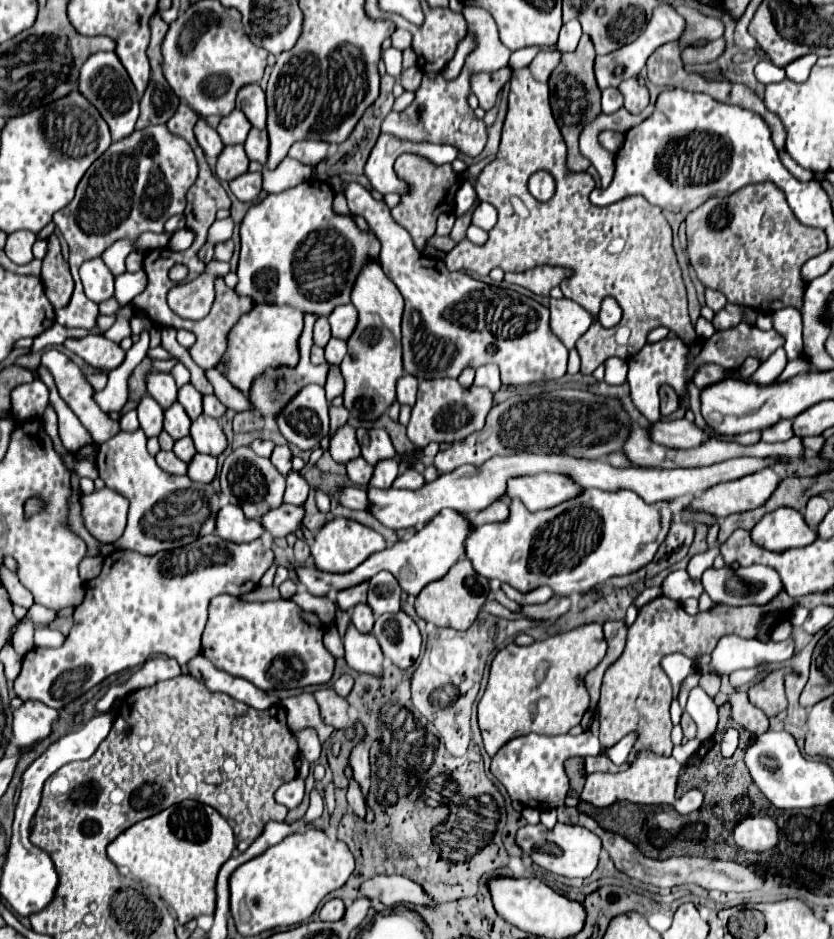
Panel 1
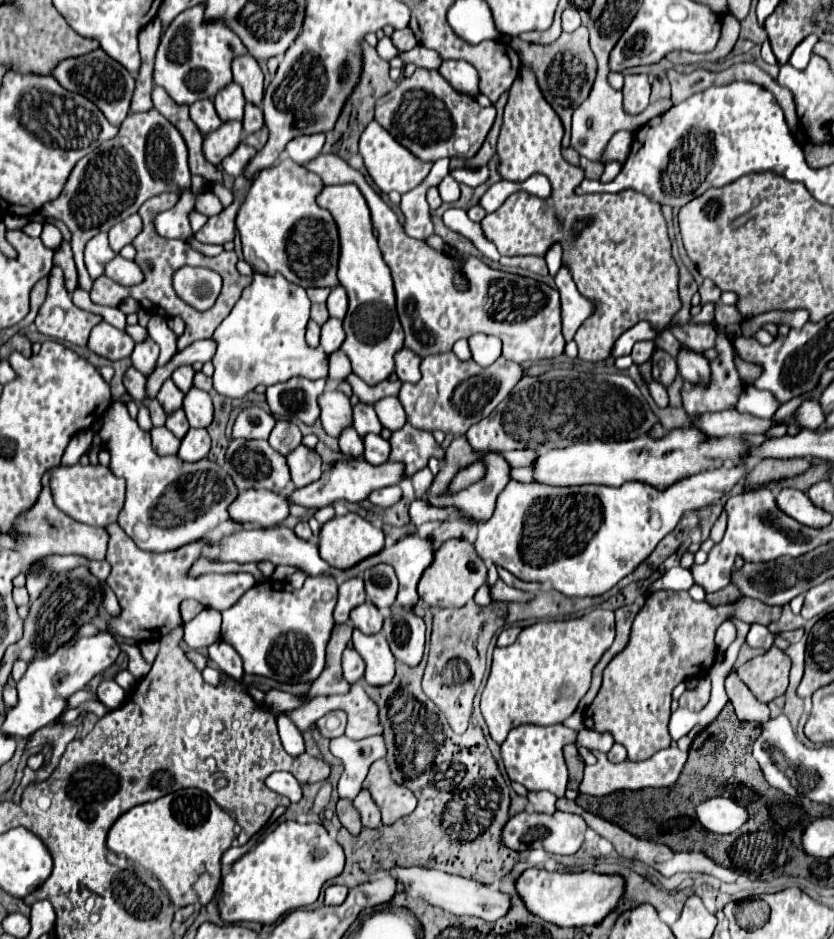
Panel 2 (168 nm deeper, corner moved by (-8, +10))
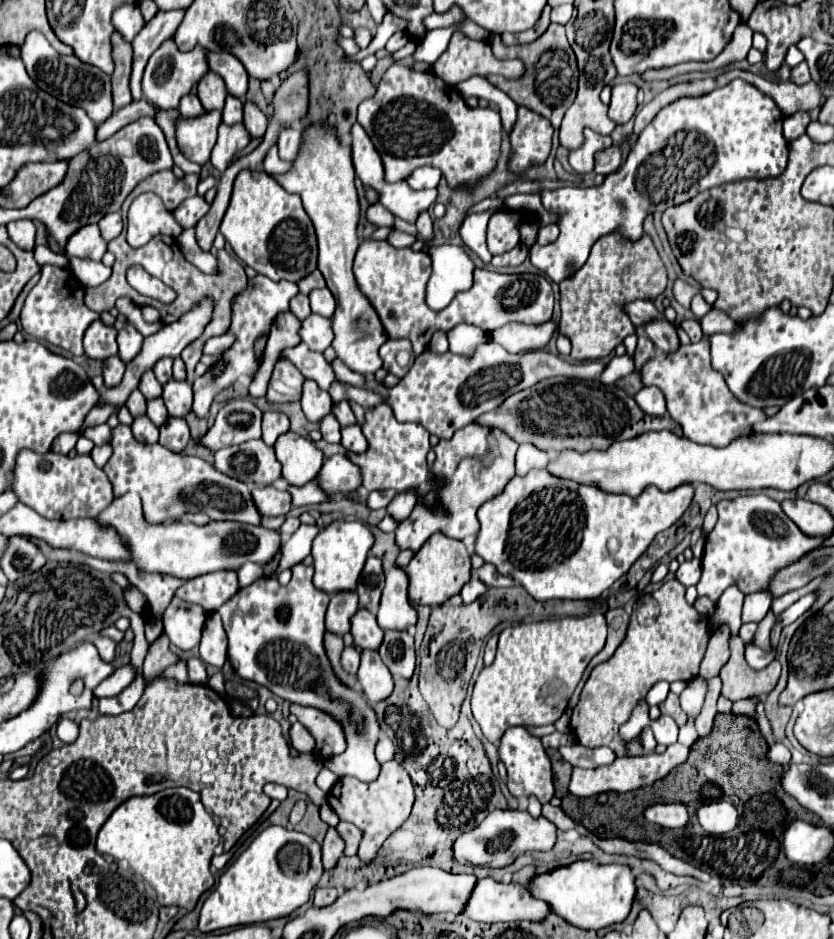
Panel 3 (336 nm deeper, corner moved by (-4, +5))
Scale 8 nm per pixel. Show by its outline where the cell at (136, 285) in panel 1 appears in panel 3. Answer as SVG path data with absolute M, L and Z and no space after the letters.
M69 257L69 269L75 275L75 279L85 287L97 287L105 283L111 275L111 267L105 267L103 263L97 261L79 259L79 257Z

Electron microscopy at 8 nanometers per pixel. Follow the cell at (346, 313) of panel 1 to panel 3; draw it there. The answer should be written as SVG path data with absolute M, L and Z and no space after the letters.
M327 287L325 289L313 289L309 293L309 301L311 301L311 313L331 317L335 311L335 299Z

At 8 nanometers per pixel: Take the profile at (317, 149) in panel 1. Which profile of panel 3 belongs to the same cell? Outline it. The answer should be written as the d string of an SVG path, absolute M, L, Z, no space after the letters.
M297 127L283 129L283 131L279 133L279 139L277 139L279 157L281 157L283 161L291 161L291 159L297 155L299 141L301 141L301 131L299 131Z

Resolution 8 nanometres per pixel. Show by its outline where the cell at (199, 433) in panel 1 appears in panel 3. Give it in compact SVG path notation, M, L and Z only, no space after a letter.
M167 381L163 385L163 403L169 411L169 415L173 417L185 417L191 411L191 403L193 403L193 391L191 385L185 381Z

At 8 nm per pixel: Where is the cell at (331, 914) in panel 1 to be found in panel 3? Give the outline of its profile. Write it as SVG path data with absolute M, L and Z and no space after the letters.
M331 887L317 889L315 895L313 895L313 905L315 905L315 907L327 907L327 905L331 905L337 897L339 897L337 889L331 889Z

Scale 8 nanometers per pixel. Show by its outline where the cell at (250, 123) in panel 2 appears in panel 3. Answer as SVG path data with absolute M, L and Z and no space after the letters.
M229 95L225 99L225 109L221 111L221 117L223 117L223 123L225 125L241 123L243 121L243 103L241 103L241 99Z

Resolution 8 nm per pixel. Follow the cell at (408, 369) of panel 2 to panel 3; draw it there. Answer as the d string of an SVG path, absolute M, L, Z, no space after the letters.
M387 339L385 345L381 345L381 349L379 349L379 355L381 355L381 359L383 359L383 367L385 367L389 373L397 375L399 379L405 377L405 373L409 371L411 363L413 363L413 361L409 361L409 365L405 365L405 367L401 367L401 365L397 363L397 353L399 353L399 351L405 351L405 349L411 351L411 343L405 341L405 339L401 339L401 341Z

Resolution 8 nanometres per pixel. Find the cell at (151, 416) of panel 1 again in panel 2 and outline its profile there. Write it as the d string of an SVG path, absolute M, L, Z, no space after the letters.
M129 368L125 374L125 388L127 392L133 396L133 400L141 406L149 404L149 396L147 396L147 378L141 376L141 372L137 372L135 368Z

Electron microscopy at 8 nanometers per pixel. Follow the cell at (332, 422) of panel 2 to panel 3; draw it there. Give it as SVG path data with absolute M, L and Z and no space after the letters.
M305 379L299 403L301 403L301 409L303 409L305 417L313 423L319 423L325 415L331 413L331 407L333 407L333 401L331 401L329 393L319 389L317 383L309 381L309 379Z

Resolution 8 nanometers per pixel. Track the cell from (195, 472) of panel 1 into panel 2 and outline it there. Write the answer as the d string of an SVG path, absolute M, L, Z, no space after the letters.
M191 428L187 432L187 436L181 440L181 448L179 448L179 458L185 460L185 462L197 462L197 460L203 460L209 456L209 450L211 450L211 438L207 434L207 430L199 428Z

